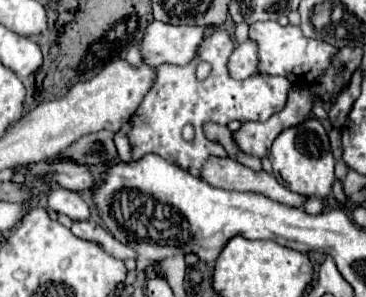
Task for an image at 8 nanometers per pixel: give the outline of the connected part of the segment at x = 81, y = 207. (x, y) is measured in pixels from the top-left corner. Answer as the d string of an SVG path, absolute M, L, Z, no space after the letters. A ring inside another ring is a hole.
M63 187L51 189L47 203L53 211L65 213L73 221L85 221L85 219L91 217L91 207L83 201L83 197L75 191L69 191L69 189L63 189Z

